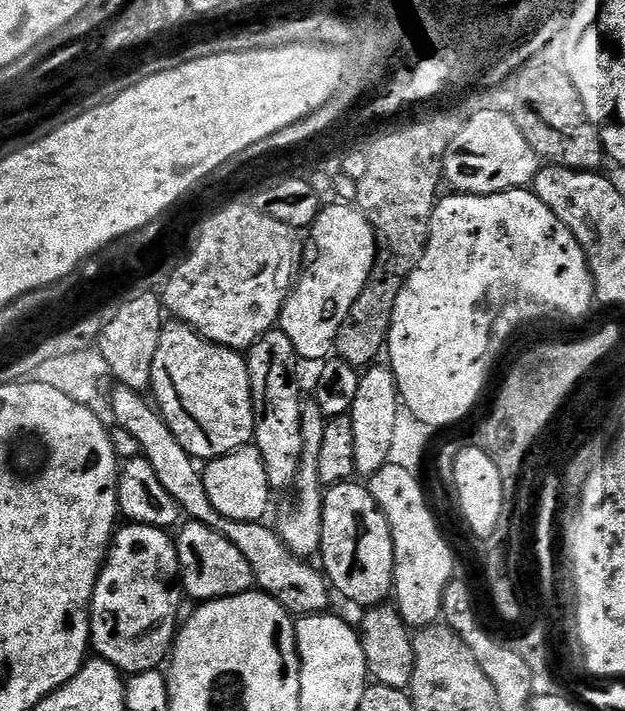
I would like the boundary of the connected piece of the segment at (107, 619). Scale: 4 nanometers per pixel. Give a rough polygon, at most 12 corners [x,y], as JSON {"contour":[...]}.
{"contour":[[117,527],[94,586],[91,651],[157,671],[178,631],[165,529]]}

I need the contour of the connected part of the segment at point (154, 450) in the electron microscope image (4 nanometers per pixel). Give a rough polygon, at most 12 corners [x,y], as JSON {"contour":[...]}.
{"contour":[[110,393],[111,419],[138,441],[188,520],[250,562],[255,587],[289,614],[320,614],[329,585],[275,527],[231,520],[149,397]]}

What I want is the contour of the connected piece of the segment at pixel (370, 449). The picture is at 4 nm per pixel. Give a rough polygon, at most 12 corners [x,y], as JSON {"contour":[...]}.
{"contour":[[391,368],[361,375],[350,413],[356,476],[389,464],[402,416]]}

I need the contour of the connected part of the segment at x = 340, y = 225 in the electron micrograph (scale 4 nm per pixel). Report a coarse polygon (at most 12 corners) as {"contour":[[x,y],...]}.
{"contour":[[351,203],[321,207],[280,311],[301,361],[323,362],[378,262]]}

